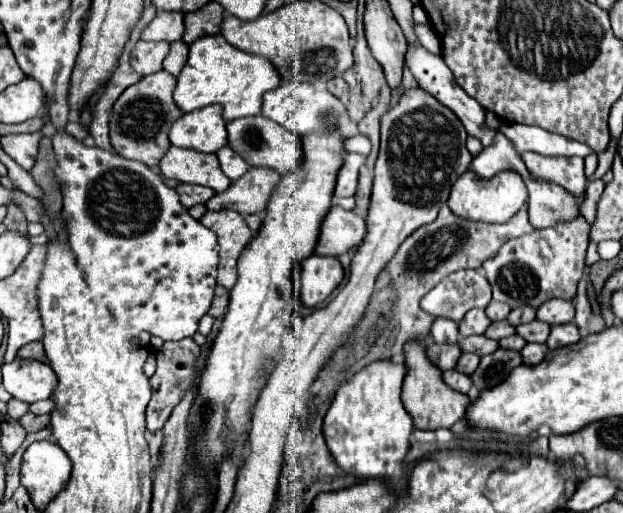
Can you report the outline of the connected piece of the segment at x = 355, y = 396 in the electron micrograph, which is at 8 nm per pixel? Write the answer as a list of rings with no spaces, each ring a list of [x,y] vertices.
[[[373,361],[349,377],[333,397],[323,419],[323,435],[335,461],[345,473],[357,477],[389,477],[395,489],[405,483],[403,459],[409,451],[413,421],[401,403],[401,385],[407,373],[405,363]]]

